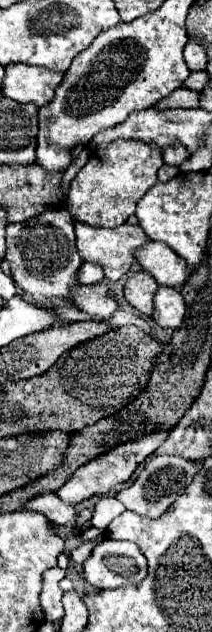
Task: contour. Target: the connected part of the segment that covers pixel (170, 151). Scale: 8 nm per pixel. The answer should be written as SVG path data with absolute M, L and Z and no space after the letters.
M173 144L173 148L165 148L165 152L163 152L165 164L171 164L171 166L181 166L185 162L185 158L189 158L189 152L185 152L185 148L181 148L181 144Z

